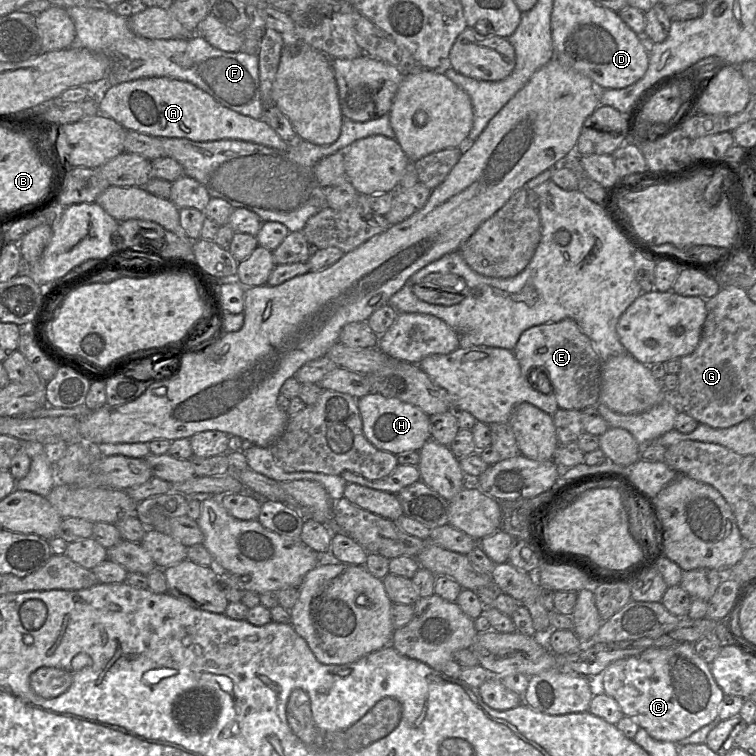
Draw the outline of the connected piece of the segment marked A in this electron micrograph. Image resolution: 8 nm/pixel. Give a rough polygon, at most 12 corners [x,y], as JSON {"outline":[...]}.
{"outline":[[187,81],[112,86],[100,114],[127,131],[290,146],[265,119]]}

